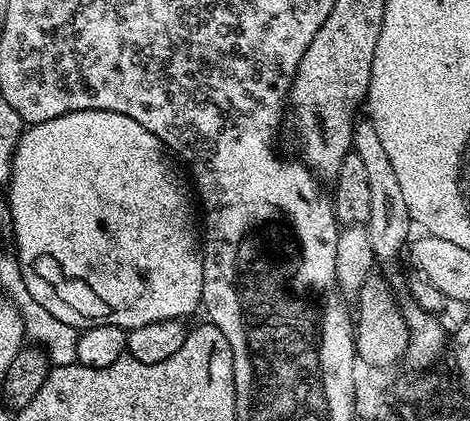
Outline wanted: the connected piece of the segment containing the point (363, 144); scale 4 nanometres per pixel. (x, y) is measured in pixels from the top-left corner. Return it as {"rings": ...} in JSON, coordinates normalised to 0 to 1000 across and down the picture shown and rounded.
{"rings":[[[785,278],[764,280],[755,290],[749,359],[766,373],[766,382],[774,382],[774,404],[783,411],[783,470],[791,485],[791,506],[774,537],[791,563],[791,601],[804,620],[838,615],[853,596],[857,603],[874,565],[877,523],[868,506],[868,485],[860,477],[860,458],[851,449],[851,430],[834,404],[834,373],[826,373],[826,361],[800,316],[800,297]]]}

